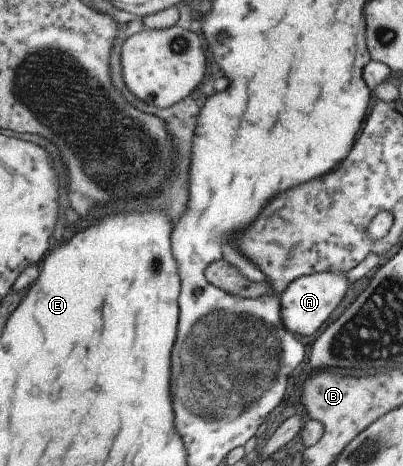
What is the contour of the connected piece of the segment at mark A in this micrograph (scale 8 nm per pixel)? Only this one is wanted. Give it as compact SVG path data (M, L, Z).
M321 272L295 278L278 295L279 315L283 327L293 335L309 337L327 321L329 313L339 305L348 284L345 274L335 272Z

